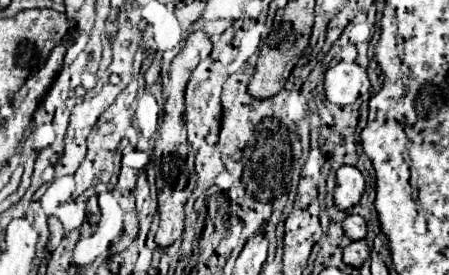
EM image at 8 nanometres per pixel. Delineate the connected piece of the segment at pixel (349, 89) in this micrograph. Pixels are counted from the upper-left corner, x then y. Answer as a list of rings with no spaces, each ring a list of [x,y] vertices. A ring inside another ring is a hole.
[[[336,63],[326,71],[324,91],[326,99],[336,105],[350,105],[364,93],[368,93],[370,81],[366,69],[356,63]]]

